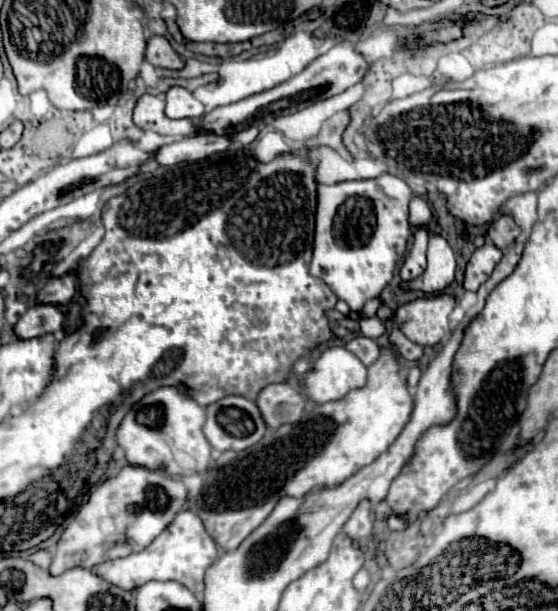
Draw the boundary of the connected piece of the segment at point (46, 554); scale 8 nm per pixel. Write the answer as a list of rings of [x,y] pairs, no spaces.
[[[40,549],[40,551],[36,551],[36,553],[32,553],[30,557],[28,557],[32,563],[36,563],[38,567],[42,567],[42,569],[48,569],[48,565],[50,565],[50,559],[52,559],[52,555],[50,555],[50,551],[46,551],[46,549]]]

